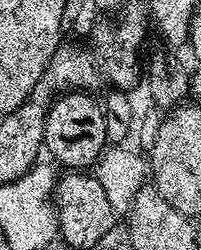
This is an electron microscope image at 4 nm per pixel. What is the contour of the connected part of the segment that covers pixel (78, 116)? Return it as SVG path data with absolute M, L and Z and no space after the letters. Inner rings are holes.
M64 91L47 110L42 147L56 165L64 164L64 169L90 169L90 164L92 167L98 161L108 143L104 109L98 103L95 105L94 98L86 91Z

